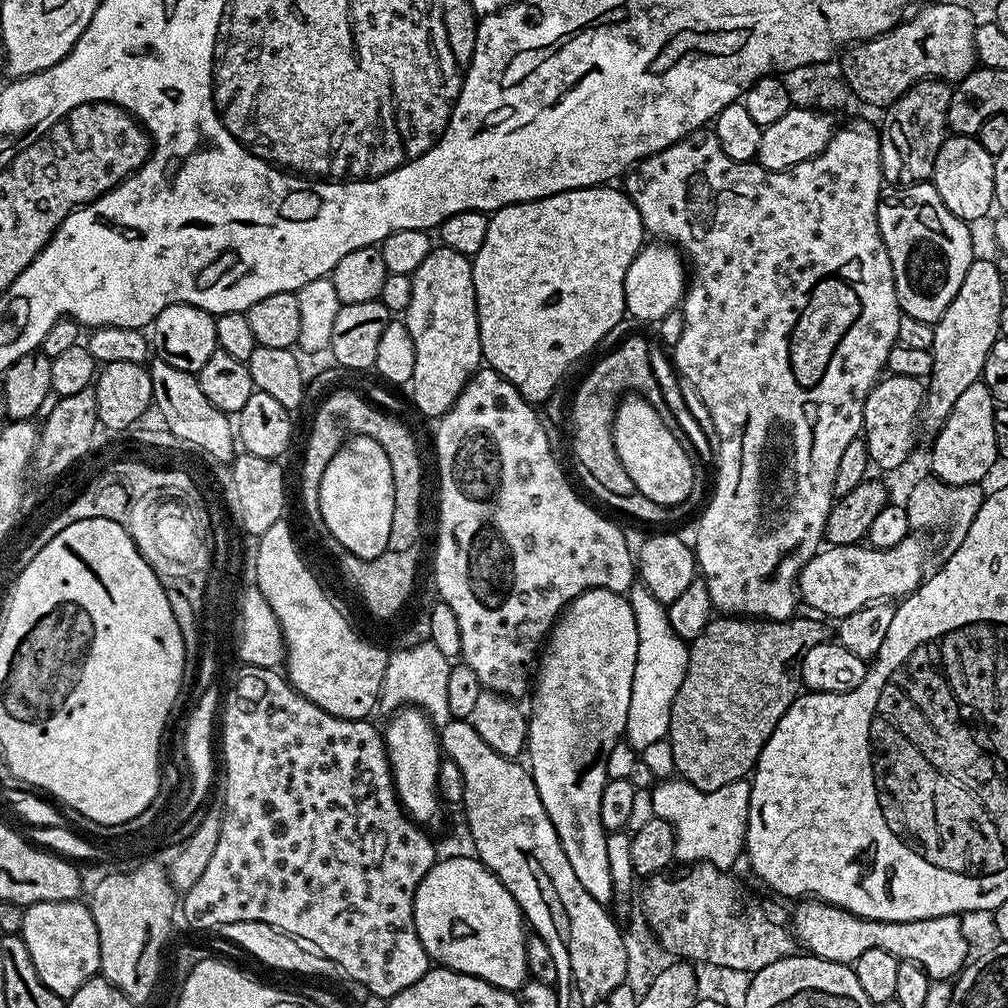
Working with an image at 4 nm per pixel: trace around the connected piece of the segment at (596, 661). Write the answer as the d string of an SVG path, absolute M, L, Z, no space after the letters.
M595 588L574 598L560 613L560 619L552 625L547 637L534 680L534 695L531 697L533 712L528 716L526 756L532 759L532 781L542 798L542 806L546 806L550 822L554 822L562 850L566 858L570 858L570 866L574 866L578 882L586 886L586 894L590 894L590 898L605 906L611 905L614 897L610 858L606 854L608 832L600 821L602 790L609 781L606 758L625 735L638 642L638 626L627 595Z

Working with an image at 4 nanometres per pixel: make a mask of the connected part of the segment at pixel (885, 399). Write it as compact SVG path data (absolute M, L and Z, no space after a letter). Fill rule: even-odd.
M887 376L877 379L876 385L868 391L864 403L862 444L864 440L863 451L871 463L873 460L882 471L892 472L907 462L916 444L920 408L924 405L926 388L912 376Z

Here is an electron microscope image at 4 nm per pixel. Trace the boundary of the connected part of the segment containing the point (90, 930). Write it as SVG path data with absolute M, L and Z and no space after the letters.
M79 899L62 902L38 902L24 908L22 930L18 933L34 958L38 978L54 994L65 998L72 996L86 981L100 972L100 943L98 926L94 926L92 909Z

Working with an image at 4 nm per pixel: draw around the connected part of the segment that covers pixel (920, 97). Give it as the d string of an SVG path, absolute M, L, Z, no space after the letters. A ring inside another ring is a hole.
M920 80L912 88L883 109L884 121L879 121L880 165L889 185L903 186L931 181L934 158L946 138L948 107L953 85L946 80Z

